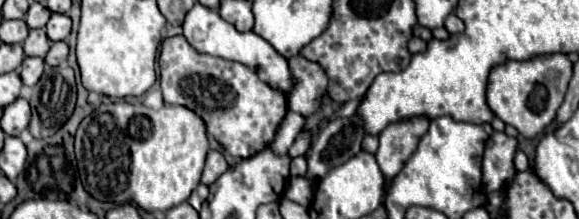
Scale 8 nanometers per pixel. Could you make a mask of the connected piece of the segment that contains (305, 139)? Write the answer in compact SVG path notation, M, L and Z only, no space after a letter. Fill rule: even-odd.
M301 131L301 135L297 137L297 141L293 143L293 147L289 149L289 157L297 157L297 155L305 155L305 151L311 145L311 133L309 131Z

